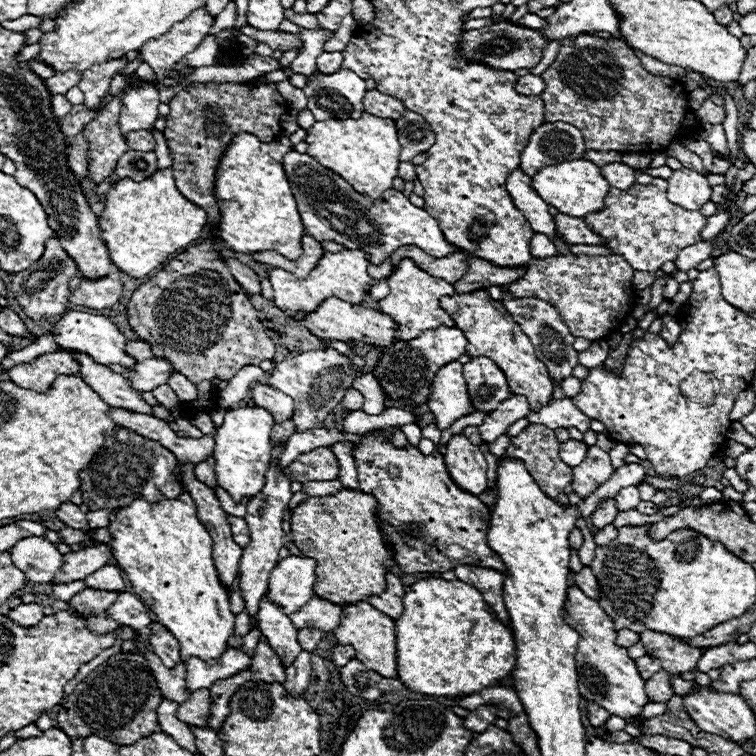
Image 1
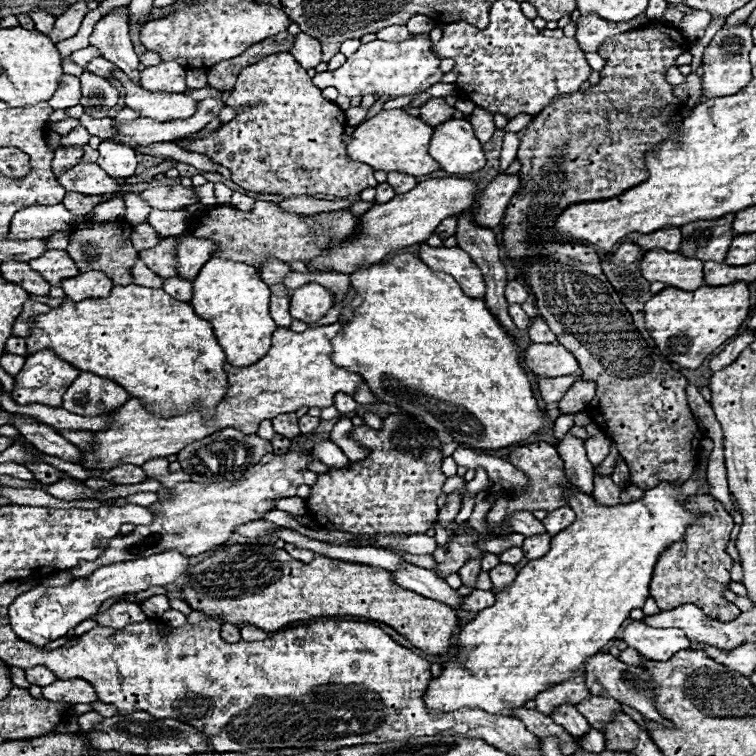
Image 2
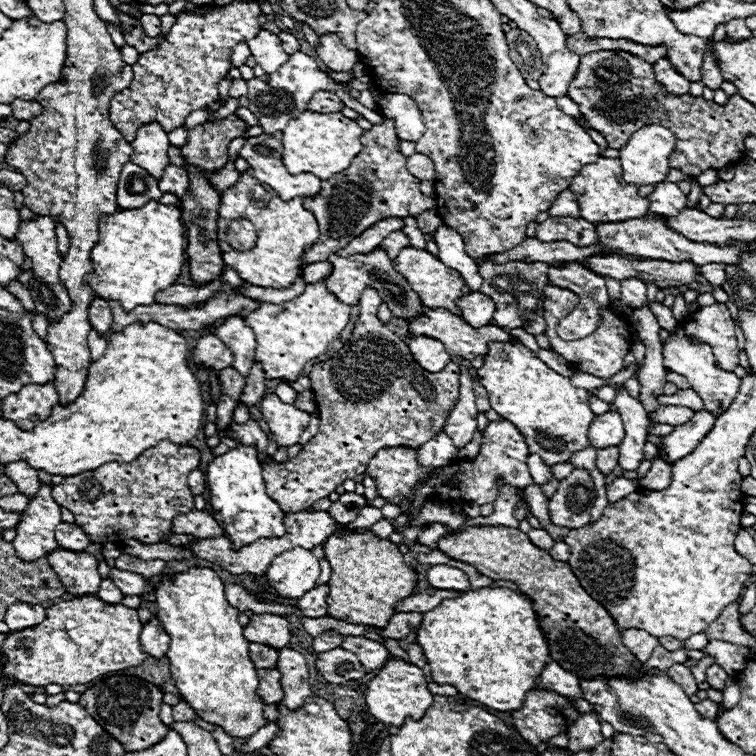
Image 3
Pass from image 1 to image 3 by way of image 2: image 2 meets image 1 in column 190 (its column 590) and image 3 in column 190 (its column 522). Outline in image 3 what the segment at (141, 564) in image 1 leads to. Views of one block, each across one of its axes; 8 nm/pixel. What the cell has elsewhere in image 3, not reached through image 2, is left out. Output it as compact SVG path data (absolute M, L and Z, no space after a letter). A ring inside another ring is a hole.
M192 566L174 576L162 574L156 582L154 598L158 608L156 618L170 636L170 648L166 654L170 660L170 676L184 700L200 714L200 718L222 726L234 738L248 738L258 728L266 726L266 720L262 716L264 704L256 696L258 676L248 656L248 640L244 640L242 626L238 624L238 610L226 600L224 582L220 580L220 576L214 570L202 566Z

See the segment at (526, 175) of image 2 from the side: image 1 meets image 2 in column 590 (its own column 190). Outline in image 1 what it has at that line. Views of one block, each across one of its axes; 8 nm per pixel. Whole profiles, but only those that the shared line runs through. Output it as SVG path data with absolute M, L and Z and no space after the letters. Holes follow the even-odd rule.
M250 80L244 84L200 82L180 90L168 102L170 114L166 118L164 136L172 154L174 180L178 190L188 200L206 210L208 224L216 224L220 218L214 198L214 170L218 164L218 156L226 150L232 136L238 132L256 134L264 142L276 140L282 132L280 116L286 112L276 100L284 100L276 90L276 82L260 84L258 80ZM212 240L188 248L188 252L170 260L168 266L164 266L156 276L152 276L146 284L142 284L132 294L132 300L128 304L128 320L138 338L150 344L156 358L166 358L176 368L176 372L188 376L188 380L192 380L192 384L196 386L198 398L192 402L180 402L180 408L190 410L188 412L190 416L214 408L216 404L214 378L230 380L244 366L250 364L258 366L262 360L272 360L276 350L274 342L266 336L264 326L256 316L256 310L252 308L248 296L234 280L230 270L224 266L218 252L212 250Z

